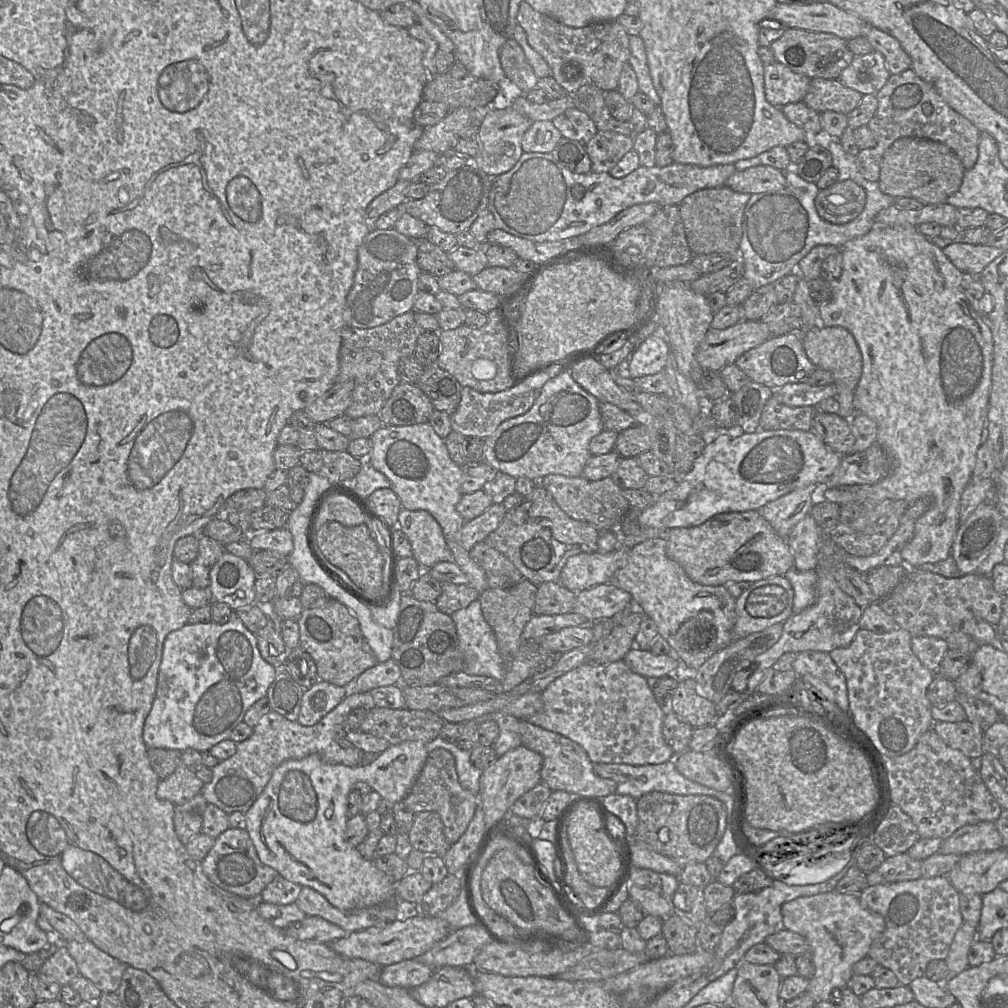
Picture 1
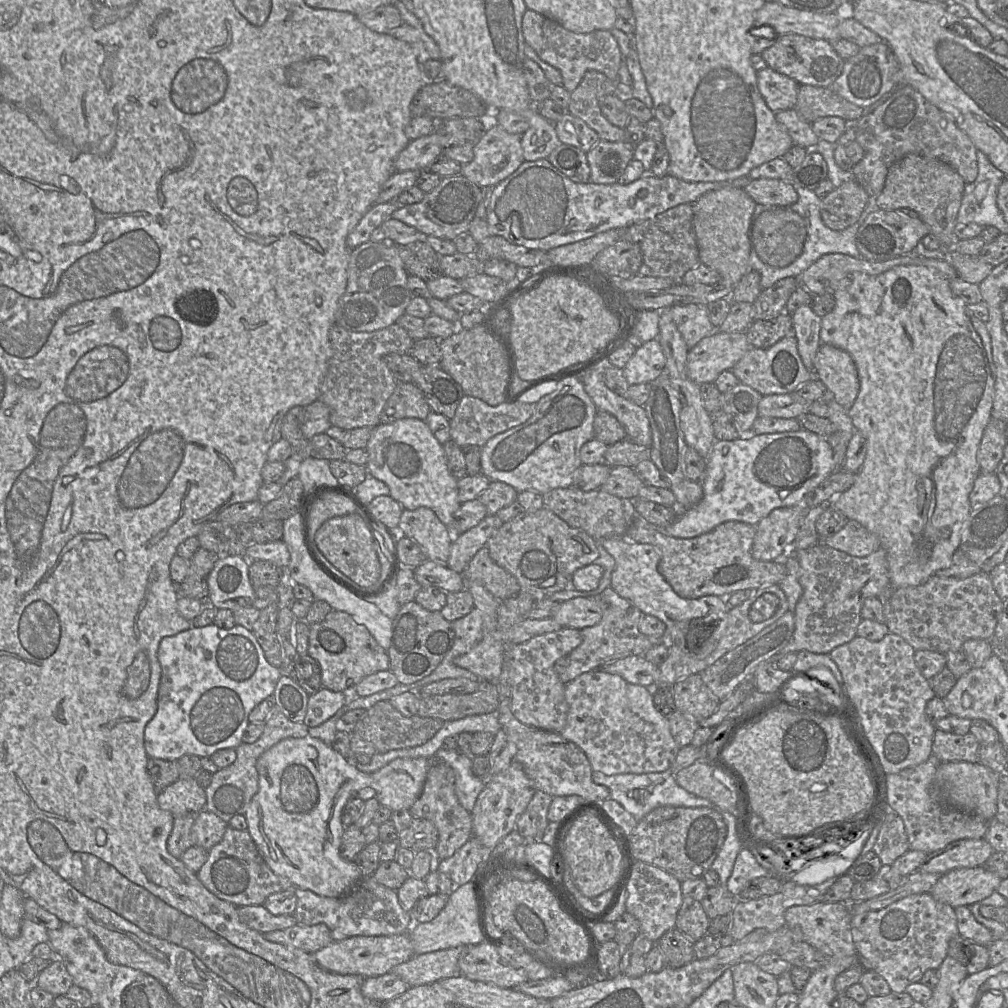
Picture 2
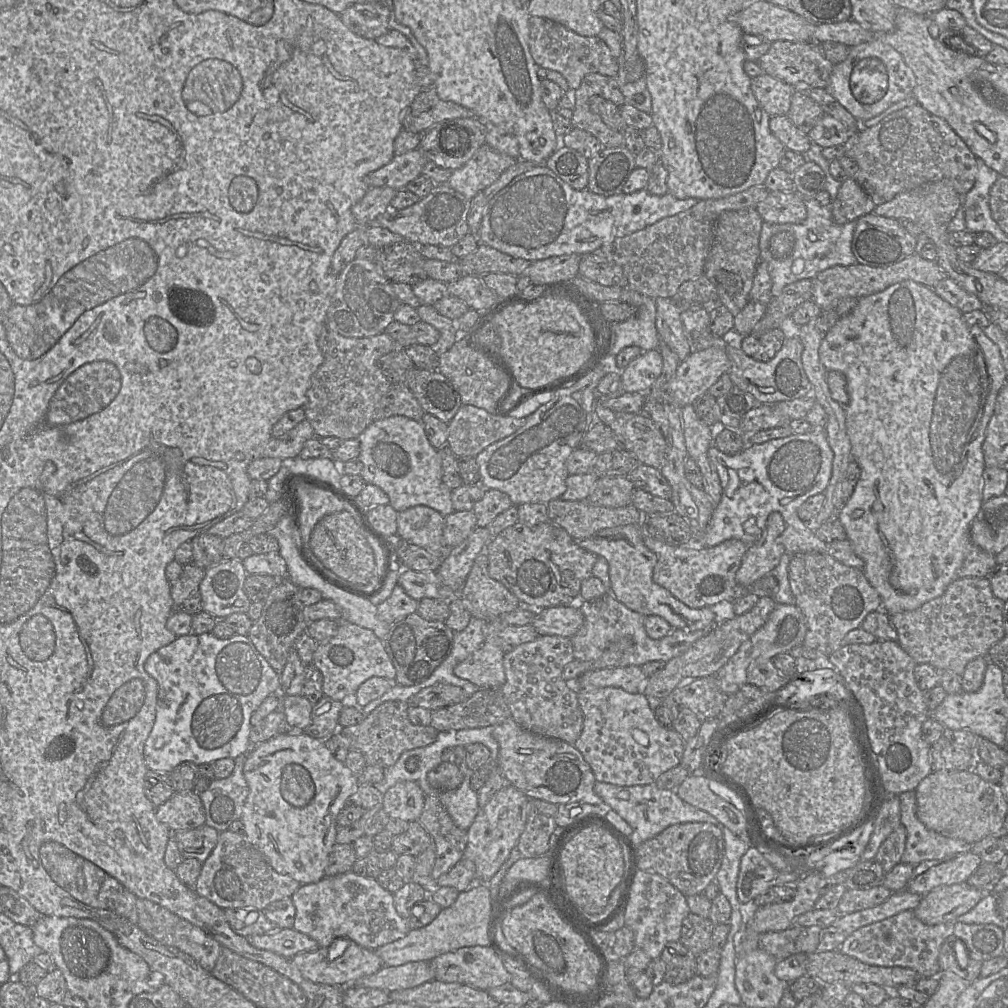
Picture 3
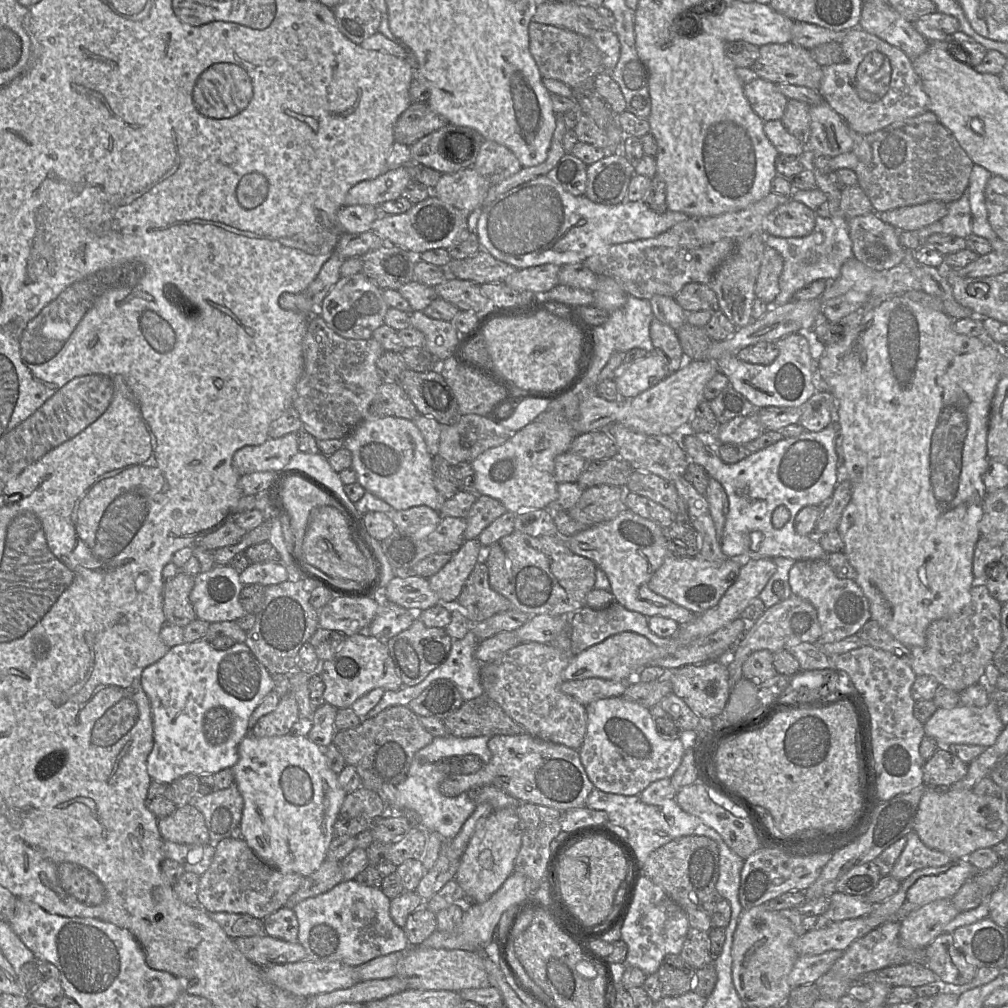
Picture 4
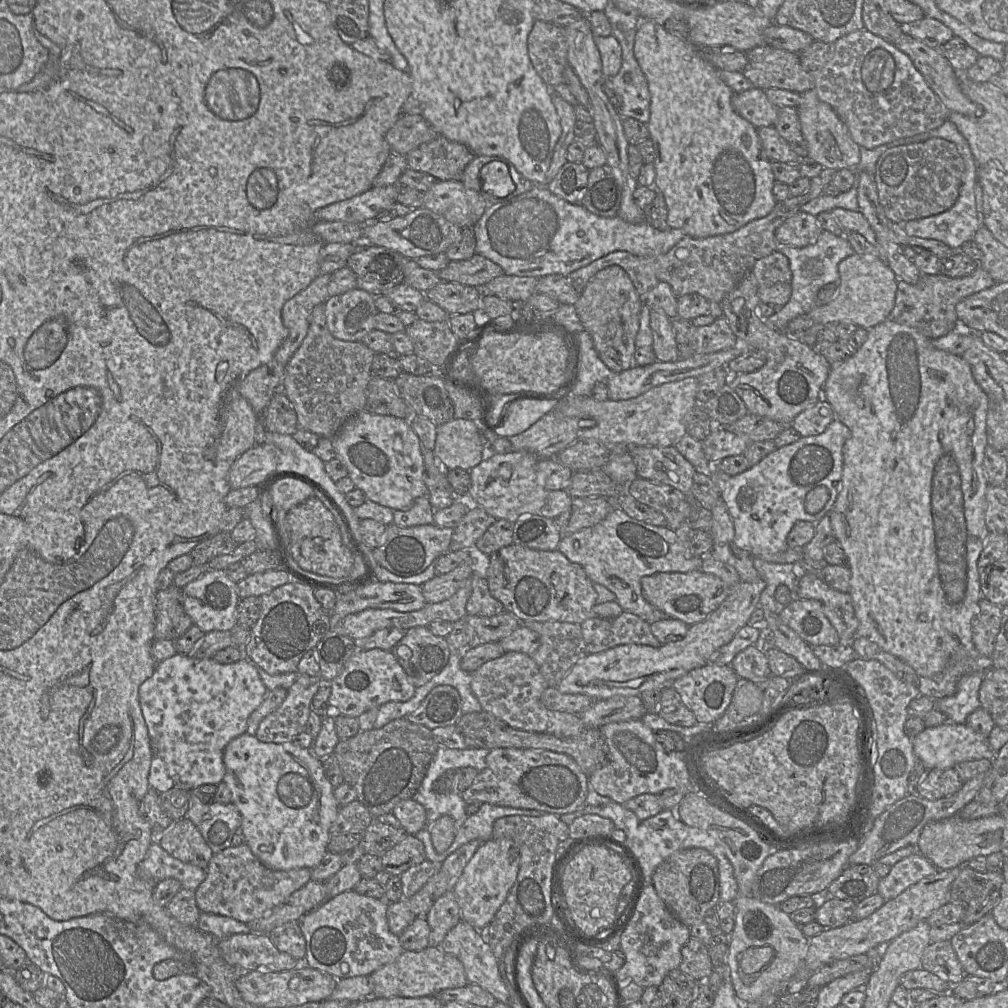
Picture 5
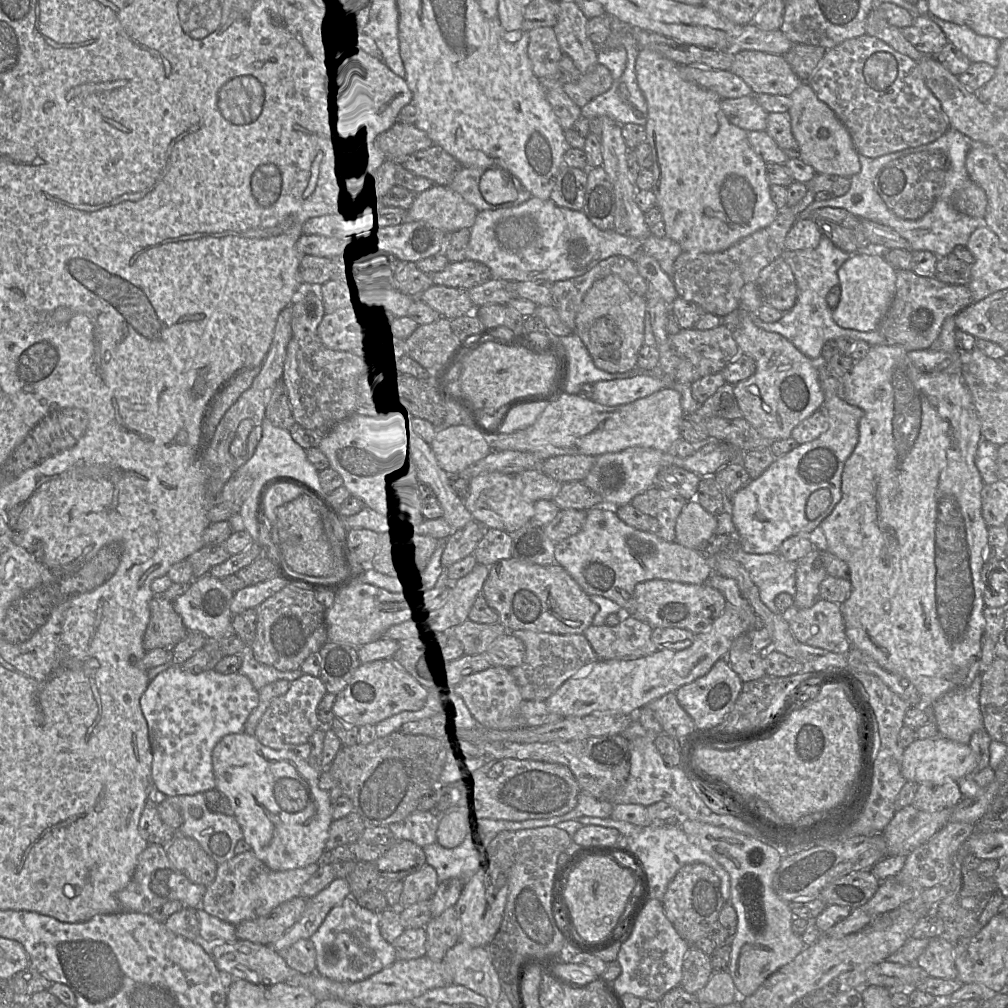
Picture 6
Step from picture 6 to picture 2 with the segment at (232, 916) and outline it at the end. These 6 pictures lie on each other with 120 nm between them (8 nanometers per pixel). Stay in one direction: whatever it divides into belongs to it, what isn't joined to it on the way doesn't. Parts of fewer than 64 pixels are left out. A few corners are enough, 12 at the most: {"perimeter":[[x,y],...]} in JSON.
{"perimeter":[[227,826],[196,874],[237,907],[294,887],[247,829]]}

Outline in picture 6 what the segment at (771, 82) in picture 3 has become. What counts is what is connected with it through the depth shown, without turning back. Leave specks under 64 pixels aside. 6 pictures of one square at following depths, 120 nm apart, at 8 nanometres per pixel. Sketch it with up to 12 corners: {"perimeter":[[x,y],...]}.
{"perimeter":[[754,94],[723,99],[731,124],[766,130],[768,113]]}

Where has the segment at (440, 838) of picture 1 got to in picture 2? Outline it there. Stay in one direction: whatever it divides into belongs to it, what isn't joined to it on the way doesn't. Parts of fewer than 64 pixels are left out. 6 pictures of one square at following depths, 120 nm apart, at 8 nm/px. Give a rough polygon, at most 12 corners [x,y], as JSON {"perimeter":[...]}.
{"perimeter":[[413,818],[399,834],[398,847],[433,851],[438,842],[434,824]]}

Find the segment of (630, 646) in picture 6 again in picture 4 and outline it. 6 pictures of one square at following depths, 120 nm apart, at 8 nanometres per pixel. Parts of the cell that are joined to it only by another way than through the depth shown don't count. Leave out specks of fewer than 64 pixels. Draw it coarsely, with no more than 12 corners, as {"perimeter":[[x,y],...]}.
{"perimeter":[[616,601],[585,605],[568,617],[573,655],[625,631],[659,647],[669,638],[648,617]]}

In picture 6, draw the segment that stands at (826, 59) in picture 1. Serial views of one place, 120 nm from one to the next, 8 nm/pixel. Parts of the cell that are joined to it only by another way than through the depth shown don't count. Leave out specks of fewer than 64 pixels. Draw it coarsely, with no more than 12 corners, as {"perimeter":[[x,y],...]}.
{"perimeter":[[744,50],[729,69],[754,95],[803,82],[783,55]]}

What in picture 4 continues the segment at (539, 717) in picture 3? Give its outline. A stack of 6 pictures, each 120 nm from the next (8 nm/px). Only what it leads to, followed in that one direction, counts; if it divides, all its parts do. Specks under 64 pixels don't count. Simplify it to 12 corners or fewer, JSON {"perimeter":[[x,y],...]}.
{"perimeter":[[520,642],[482,664],[484,693],[528,734],[579,750],[570,657]]}

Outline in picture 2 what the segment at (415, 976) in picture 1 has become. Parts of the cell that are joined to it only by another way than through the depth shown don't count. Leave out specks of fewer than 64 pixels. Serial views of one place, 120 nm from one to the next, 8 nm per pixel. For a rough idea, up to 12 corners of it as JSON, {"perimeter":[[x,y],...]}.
{"perimeter":[[394,973],[364,978],[363,995],[385,1003],[408,989]]}

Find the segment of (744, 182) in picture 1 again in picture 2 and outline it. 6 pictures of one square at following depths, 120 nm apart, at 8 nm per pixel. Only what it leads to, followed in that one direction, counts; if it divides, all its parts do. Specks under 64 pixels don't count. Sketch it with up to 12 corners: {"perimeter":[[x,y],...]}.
{"perimeter":[[753,179],[743,190],[757,204],[789,206],[798,200],[793,185]]}

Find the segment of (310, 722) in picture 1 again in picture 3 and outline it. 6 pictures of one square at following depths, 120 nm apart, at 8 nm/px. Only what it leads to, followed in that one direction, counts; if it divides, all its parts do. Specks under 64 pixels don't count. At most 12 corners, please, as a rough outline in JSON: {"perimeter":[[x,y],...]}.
{"perimeter":[[324,695],[304,732],[325,741],[338,731],[341,701]]}

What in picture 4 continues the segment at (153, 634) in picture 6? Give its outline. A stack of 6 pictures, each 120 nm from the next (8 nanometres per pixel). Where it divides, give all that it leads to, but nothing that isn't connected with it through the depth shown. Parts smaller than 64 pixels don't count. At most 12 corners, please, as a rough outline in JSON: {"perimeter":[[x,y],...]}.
{"perimeter":[[179,571],[165,580],[167,624],[196,619],[190,601],[195,576]]}

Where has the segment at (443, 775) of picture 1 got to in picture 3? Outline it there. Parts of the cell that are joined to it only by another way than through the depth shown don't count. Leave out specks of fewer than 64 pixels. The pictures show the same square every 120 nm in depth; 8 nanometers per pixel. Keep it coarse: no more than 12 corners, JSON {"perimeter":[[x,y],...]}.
{"perimeter":[[425,796],[418,821],[429,833],[437,881],[464,856],[467,831],[437,796]]}

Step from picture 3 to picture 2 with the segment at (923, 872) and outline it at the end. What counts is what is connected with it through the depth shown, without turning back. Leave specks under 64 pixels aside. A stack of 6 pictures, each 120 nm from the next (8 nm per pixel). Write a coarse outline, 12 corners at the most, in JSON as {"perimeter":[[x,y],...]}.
{"perimeter":[[961,839],[928,853],[919,869],[943,875],[984,865],[993,848]]}

